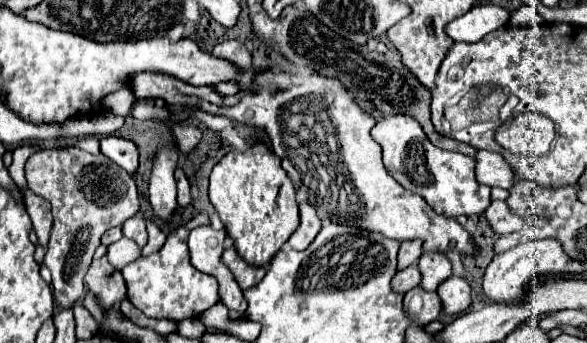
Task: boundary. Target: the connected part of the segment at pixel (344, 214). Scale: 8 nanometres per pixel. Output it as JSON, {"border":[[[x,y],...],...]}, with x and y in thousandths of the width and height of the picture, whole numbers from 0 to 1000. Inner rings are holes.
{"border":[[[451,201],[434,224],[434,265],[414,265],[400,283],[376,283],[365,248],[327,251],[288,219],[244,213],[223,236],[230,242],[223,271],[233,289],[274,283],[291,306],[332,300],[359,335],[448,376],[462,405],[468,452],[482,464],[482,493],[492,504],[499,539],[523,557],[526,592],[554,650],[588,650],[652,679],[676,703],[721,697],[724,732],[809,732],[809,714],[799,703],[802,685],[775,638],[744,627],[721,574],[687,551],[652,487],[649,429],[629,394],[642,353],[612,312],[578,230],[543,213],[530,213],[526,224],[465,219]]]}

